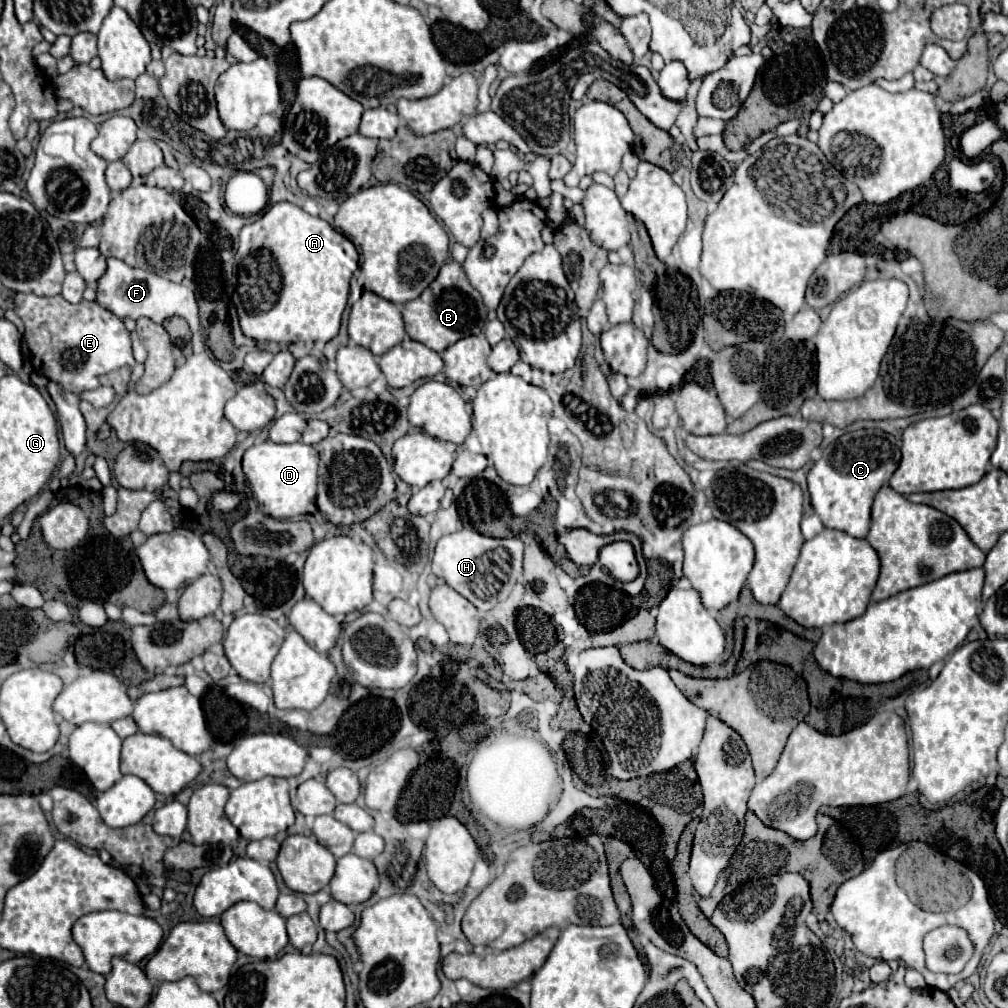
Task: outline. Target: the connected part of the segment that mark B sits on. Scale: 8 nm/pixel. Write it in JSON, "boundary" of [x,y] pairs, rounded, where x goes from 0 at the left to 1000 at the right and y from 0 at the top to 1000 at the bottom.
{"boundary":[[[443,259],[434,277],[410,299],[406,299],[400,305],[400,316],[402,316],[402,328],[408,336],[424,342],[426,346],[439,350],[443,342],[449,342],[451,338],[471,332],[473,324],[477,324],[483,316],[483,305],[479,301],[477,291],[467,285],[459,263],[453,259]]]}

